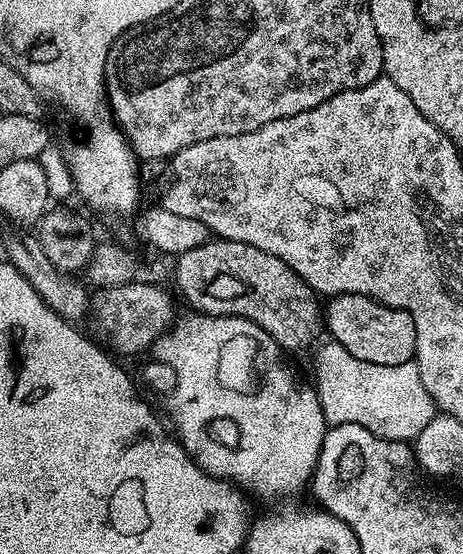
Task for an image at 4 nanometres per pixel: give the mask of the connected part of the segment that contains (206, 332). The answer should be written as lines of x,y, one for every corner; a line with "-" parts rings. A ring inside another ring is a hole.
188,312
190,314
177,317
172,325
165,330
164,335
152,345
150,351
151,357
157,362
168,364
170,368
177,373
177,380
171,393
167,395
168,410
172,413
172,422
176,425
174,429
175,437
178,439
185,452
189,454
204,469
207,474
213,474
215,478
231,480
241,490
249,495
257,494
260,498
284,498
287,494
296,494
300,489
307,487
312,481
312,472
316,469
316,461
318,460
318,452
322,448
322,440
326,423
320,401
317,398
317,392
311,385
308,386
304,382
296,379
296,374
290,367
284,363
286,358
285,351
281,350
278,343
268,335
262,328
258,328
258,324
254,324
254,320
246,320
238,316
214,316
213,314
202,314
199,312
-
215,418
229,418
230,421
236,422
236,430
240,433
240,439
236,442
236,450
231,450
228,446
223,446
220,442
215,442
208,435
208,422
212,422

